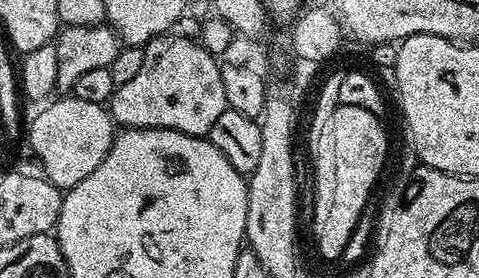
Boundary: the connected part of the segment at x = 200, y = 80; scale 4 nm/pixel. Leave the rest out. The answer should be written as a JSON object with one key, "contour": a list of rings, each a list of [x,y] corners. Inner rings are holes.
{"contour":[[[175,33],[155,35],[142,48],[144,61],[128,85],[114,87],[108,110],[123,128],[159,127],[185,135],[209,136],[216,117],[228,108],[219,60],[201,42],[181,39]]]}

